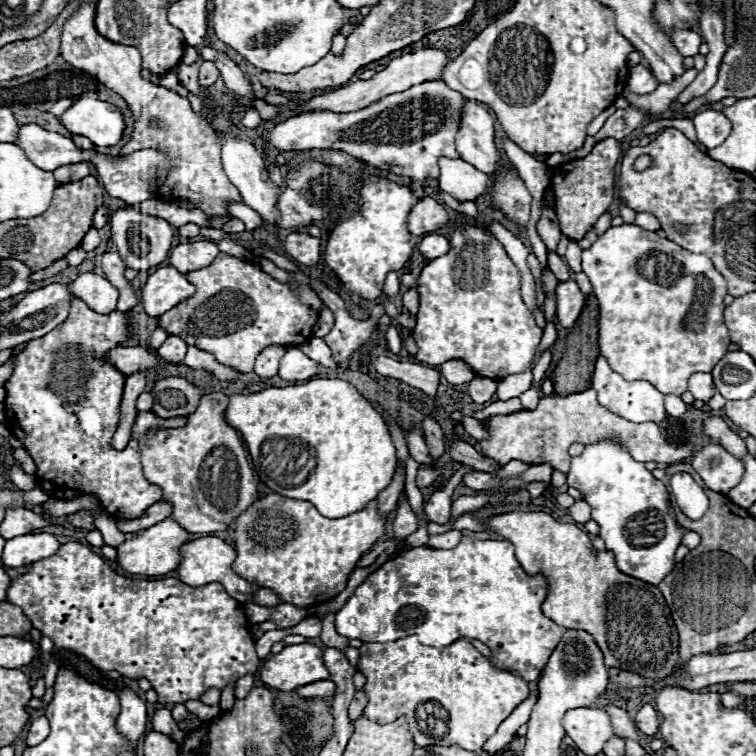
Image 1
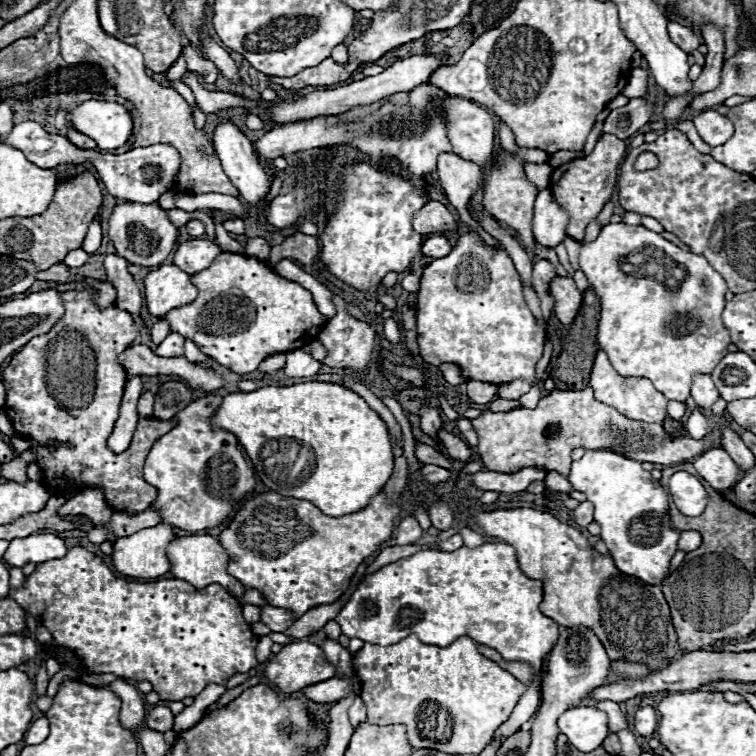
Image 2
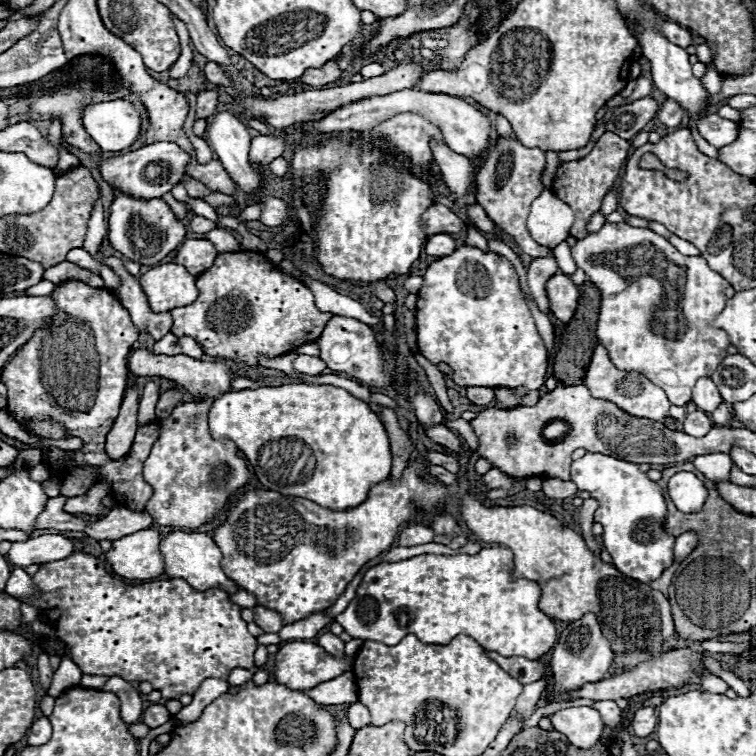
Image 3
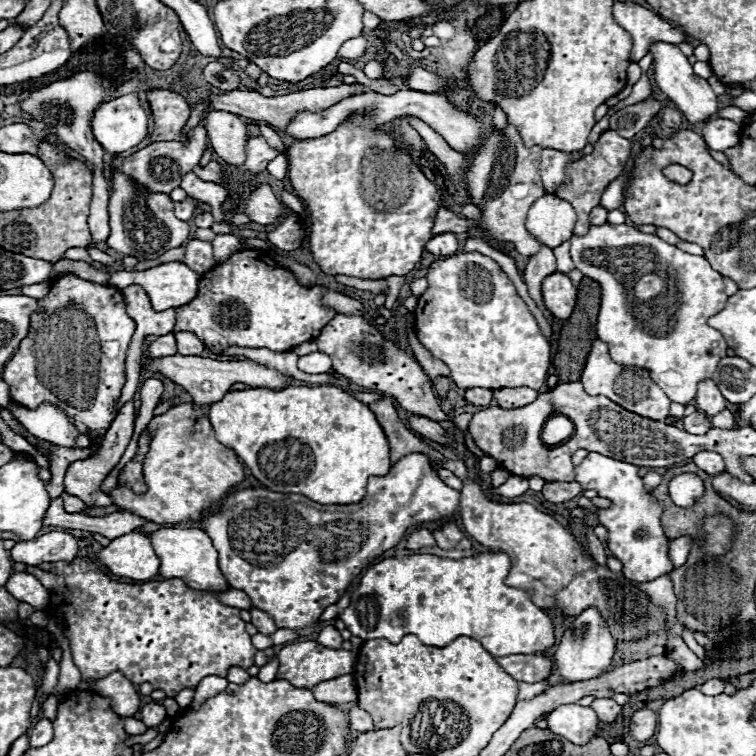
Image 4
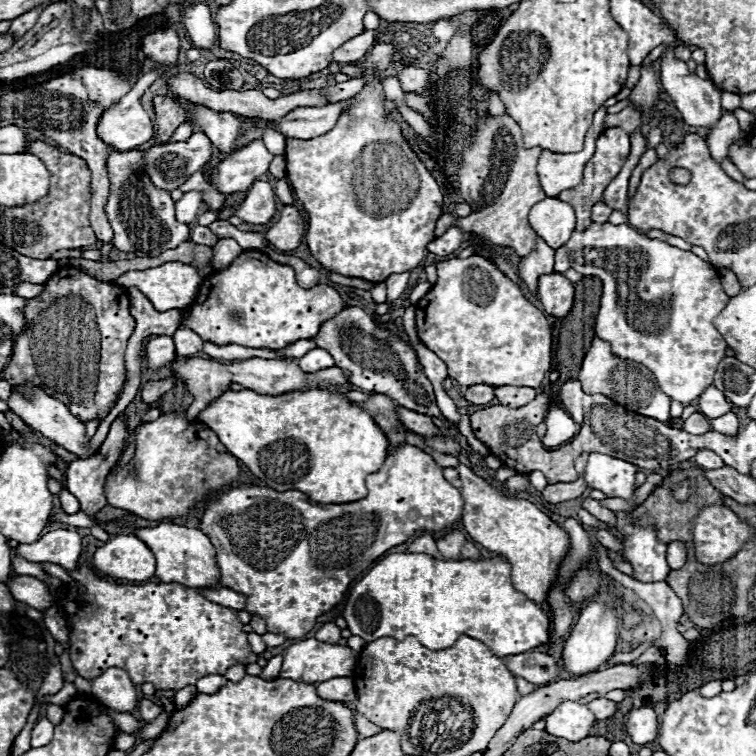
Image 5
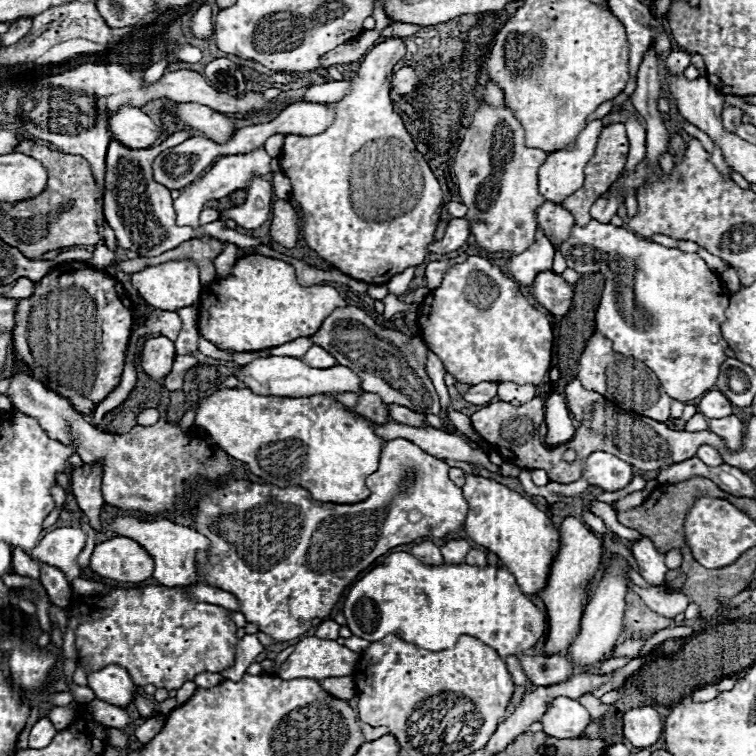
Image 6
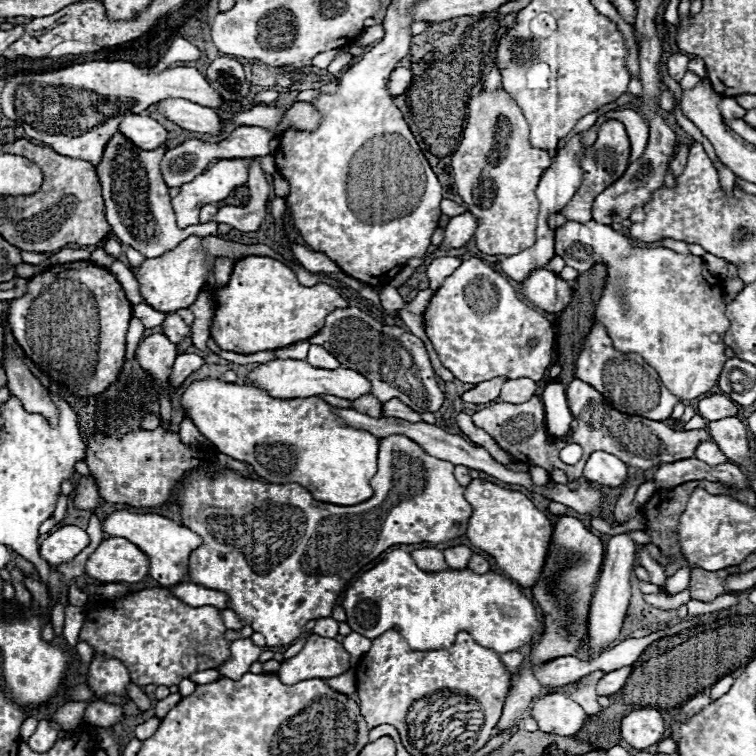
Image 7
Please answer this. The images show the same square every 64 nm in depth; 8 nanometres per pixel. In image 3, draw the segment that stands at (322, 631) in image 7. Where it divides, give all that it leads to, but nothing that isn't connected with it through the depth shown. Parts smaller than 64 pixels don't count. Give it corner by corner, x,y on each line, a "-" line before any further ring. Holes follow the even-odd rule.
324,632
324,634
318,638
318,644
320,644
326,652
330,652
330,654
334,654
334,656
344,656
344,642
340,640
340,636
336,636
336,634
332,634
332,632

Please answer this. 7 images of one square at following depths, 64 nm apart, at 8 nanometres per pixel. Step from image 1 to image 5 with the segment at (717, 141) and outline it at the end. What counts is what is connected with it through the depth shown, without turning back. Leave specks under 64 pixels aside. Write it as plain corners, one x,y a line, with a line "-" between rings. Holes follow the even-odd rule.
726,110
718,122
718,126
708,132
708,146
712,152
712,158
720,164
728,156
728,148
734,140
740,138
740,126
734,116
734,112

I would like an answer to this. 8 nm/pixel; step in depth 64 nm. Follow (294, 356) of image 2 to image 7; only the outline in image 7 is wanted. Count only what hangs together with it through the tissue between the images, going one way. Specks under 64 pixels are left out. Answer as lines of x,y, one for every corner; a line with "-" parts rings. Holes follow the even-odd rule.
316,344
310,346
306,362
314,364
316,368
340,368
340,362
330,352
326,352
322,346
316,346

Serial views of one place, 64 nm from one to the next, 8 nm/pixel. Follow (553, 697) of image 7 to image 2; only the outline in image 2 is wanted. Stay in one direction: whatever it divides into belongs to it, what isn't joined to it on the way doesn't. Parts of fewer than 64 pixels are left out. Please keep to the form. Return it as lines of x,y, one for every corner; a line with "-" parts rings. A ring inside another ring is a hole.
592,706
568,708
558,718
558,728
582,752
592,752
610,734
606,714

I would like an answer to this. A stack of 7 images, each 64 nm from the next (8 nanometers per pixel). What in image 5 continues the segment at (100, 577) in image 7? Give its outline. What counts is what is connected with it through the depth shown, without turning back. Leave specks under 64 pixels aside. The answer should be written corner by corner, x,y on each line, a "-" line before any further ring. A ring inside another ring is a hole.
118,534
94,552
92,566
108,576
140,582
154,576
156,560
142,540

